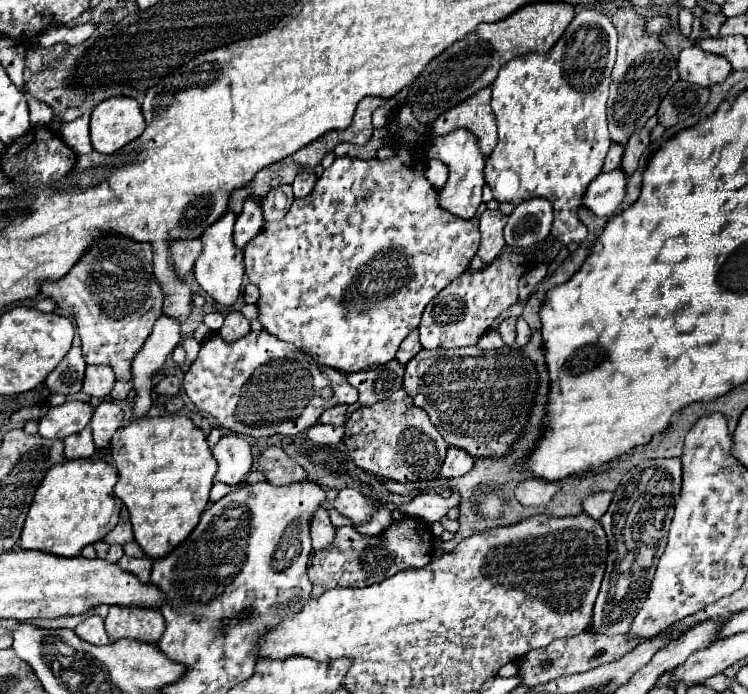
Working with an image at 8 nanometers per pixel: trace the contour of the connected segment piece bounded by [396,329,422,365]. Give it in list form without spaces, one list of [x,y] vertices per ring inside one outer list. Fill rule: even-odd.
[[[414,329],[414,331],[408,335],[408,339],[402,343],[402,347],[398,349],[396,359],[398,359],[402,365],[406,365],[418,351],[422,351],[422,345],[420,345],[420,339],[418,339],[418,331]]]

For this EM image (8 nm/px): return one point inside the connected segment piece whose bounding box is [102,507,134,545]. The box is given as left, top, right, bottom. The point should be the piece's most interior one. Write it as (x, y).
(122, 533)

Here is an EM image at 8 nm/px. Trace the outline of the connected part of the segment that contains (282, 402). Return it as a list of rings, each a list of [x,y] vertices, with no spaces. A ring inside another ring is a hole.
[[[252,331],[232,345],[222,341],[220,335],[214,335],[212,339],[204,341],[198,359],[184,375],[184,391],[196,405],[196,409],[212,415],[218,425],[230,429],[232,433],[256,439],[270,435],[298,435],[300,431],[316,425],[318,417],[326,411],[326,407],[354,405],[358,401],[356,389],[346,381],[346,375],[342,371],[316,363],[310,355],[304,355],[294,345],[280,341],[268,331]],[[322,387],[334,389],[334,397],[330,401],[320,399]]]

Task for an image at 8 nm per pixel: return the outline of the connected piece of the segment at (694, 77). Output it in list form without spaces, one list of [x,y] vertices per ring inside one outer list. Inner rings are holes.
[[[696,45],[682,49],[678,59],[680,79],[702,87],[712,87],[716,83],[722,83],[730,75],[730,71],[732,67],[726,57],[702,51]]]

